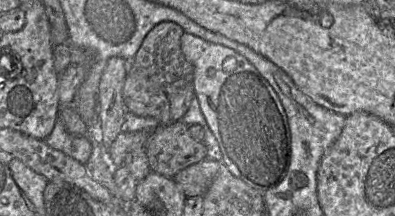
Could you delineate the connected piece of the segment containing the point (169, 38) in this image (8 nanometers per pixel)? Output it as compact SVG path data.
M163 21L154 26L144 38L140 48L130 63L130 68L141 72L141 75L155 80L164 90L170 105L172 122L177 122L187 112L192 98L193 66L186 60L180 39L184 30L174 22Z

